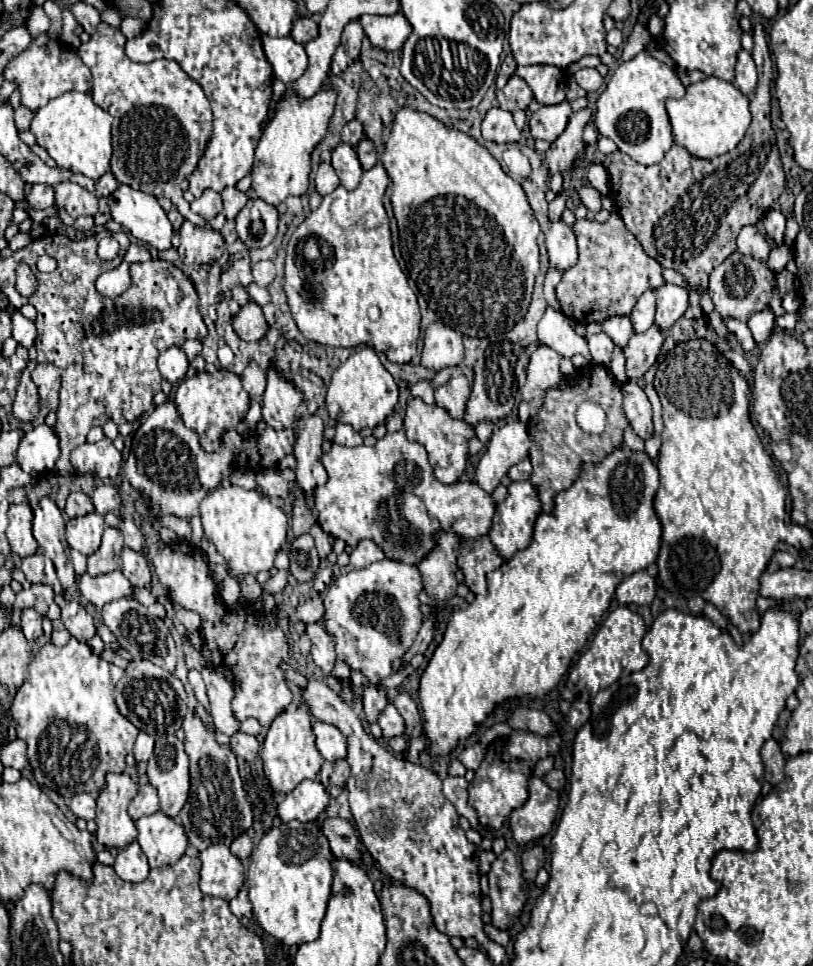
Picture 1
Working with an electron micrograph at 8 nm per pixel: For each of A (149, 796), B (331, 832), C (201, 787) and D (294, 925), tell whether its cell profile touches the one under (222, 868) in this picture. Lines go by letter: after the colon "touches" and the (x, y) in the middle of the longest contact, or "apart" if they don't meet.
A: apart
B: apart
C: touches (213, 844)
D: touches (244, 874)

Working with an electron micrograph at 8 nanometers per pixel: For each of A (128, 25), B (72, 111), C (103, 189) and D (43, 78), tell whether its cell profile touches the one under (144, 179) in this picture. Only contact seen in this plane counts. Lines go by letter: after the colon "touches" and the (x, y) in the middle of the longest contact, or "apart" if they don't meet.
A: touches (122, 33)
B: touches (110, 126)
C: touches (114, 176)
D: touches (87, 67)

